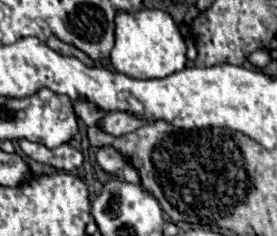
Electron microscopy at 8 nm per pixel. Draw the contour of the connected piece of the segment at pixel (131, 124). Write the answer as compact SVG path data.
M116 111L116 113L108 113L104 115L100 121L98 121L98 127L104 131L104 133L110 133L114 137L122 137L126 133L132 133L136 131L138 127L142 127L146 121L134 117L134 115L128 115L128 113L122 113L122 111Z

